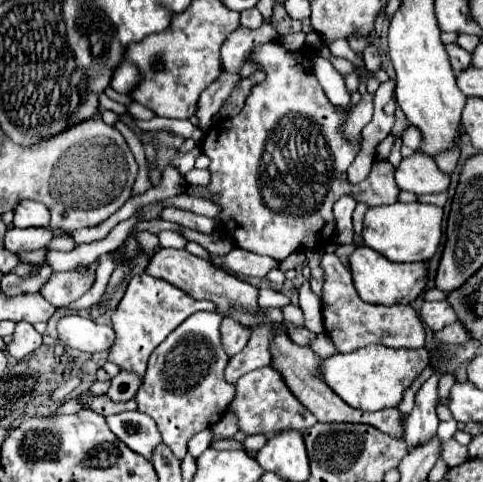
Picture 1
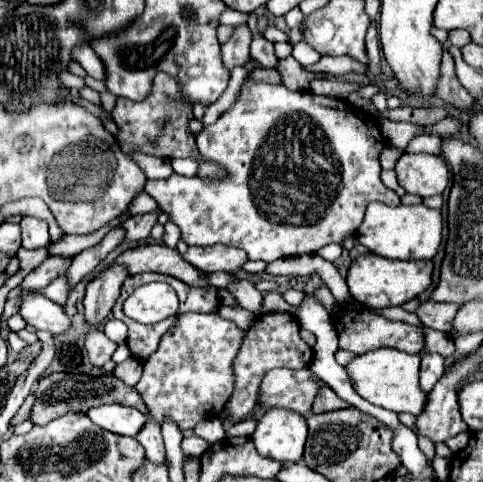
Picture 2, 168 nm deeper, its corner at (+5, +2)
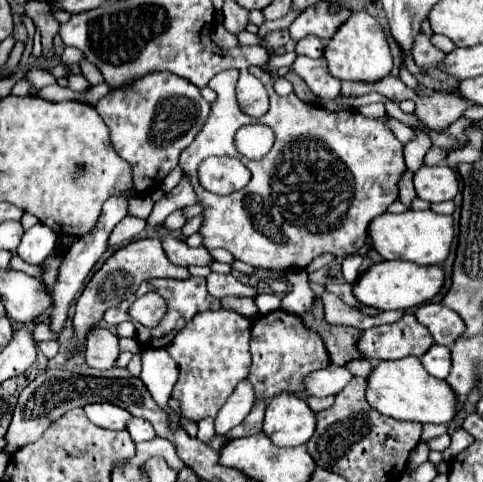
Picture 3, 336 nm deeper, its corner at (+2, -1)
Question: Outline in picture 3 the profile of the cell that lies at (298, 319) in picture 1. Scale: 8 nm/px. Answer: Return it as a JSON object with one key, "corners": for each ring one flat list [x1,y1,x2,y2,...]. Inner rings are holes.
{"corners":[[275,310,269,314,263,314,257,318,251,326,251,356,253,364,249,370,247,380,251,382,255,390,255,402,271,400,277,394,291,392,291,394,303,394,303,376,309,372,315,372,319,368,325,368,329,364,329,354,323,346,323,340,319,334,305,328,303,320,295,314]]}

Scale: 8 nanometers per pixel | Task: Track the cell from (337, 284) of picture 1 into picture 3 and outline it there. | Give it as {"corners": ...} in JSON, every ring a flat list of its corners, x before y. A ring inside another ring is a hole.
{"corners":[[407,312,395,324,381,324,361,332,357,340,357,350,367,360,395,360,401,354,423,356,433,344,433,336,417,318]]}

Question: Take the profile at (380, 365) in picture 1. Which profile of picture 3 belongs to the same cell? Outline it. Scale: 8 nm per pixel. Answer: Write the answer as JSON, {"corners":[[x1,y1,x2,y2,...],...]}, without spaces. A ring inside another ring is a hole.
{"corners":[[407,356,401,360,377,362,367,378,367,402,371,408,397,420,413,420,421,424,449,424,455,416,455,394,445,380,433,378,423,368,421,360]]}

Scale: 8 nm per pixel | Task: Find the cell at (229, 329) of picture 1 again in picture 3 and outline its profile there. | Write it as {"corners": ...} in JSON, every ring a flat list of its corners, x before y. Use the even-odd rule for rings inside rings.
{"corners":[[235,296,223,298,221,306,227,310,233,310,233,312,239,312,241,316,251,316,257,312,257,304,253,298,235,298]]}

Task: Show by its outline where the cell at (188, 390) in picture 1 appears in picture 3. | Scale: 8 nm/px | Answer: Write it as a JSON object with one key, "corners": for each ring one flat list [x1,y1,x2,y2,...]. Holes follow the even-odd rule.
{"corners":[[229,310,199,312,185,324,173,342,165,348,179,366,179,378,173,388,173,398,179,400,183,418,199,422,207,416,217,416,219,408,231,396,241,380,247,378,251,366,249,354,251,322]]}

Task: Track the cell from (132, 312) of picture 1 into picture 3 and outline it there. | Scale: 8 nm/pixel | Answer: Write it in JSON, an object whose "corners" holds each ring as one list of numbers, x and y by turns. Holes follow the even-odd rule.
{"corners":[[153,278,153,280,145,280,141,286,139,286,139,290,135,292,135,294,131,294,129,298,125,298,121,304,117,304,115,308,111,308,111,310,107,310,105,312,105,316,103,316,103,320,107,322,107,324,119,324,119,322,125,322,125,320,129,320,129,314,127,314,127,308,129,308,129,304,131,302,135,302,135,298,139,298,139,296,143,296,143,294,147,294,147,292,151,292,151,290,155,290,155,292,159,292,165,300,167,300,167,314,165,314,165,318,161,320,161,324,157,326,157,328,145,328,145,326,141,326,141,324,137,324,135,322,135,330,137,330,137,342,139,342,139,346,143,348,143,350,149,350,149,348,167,348,169,344,171,344,171,340,175,338,175,334,183,328,183,324,187,324,195,314,199,314,199,312,203,312,203,310,219,310,221,308,221,302,219,302,219,298,213,298,209,292,207,292,207,286,205,286,205,278,189,278,189,280,169,280,169,278]]}

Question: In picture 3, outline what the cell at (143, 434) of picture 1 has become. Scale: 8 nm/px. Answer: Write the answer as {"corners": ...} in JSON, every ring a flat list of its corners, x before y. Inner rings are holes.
{"corners":[[87,404,83,410,95,426,109,430,125,430,127,422,133,418,131,412,125,412,113,404]]}

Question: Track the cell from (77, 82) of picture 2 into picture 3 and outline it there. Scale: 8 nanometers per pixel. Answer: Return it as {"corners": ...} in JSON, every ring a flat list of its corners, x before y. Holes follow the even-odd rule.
{"corners":[[31,70,31,72,27,74,27,78,29,78,31,84,37,86,37,88,45,88,45,86,49,86,49,84,57,84,57,78,55,78,51,72,47,72,47,70]]}

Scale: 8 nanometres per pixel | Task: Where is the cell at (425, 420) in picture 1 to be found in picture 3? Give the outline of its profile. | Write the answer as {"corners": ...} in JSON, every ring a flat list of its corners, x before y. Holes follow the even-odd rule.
{"corners":[[433,344,427,354,421,358,425,370,435,376,435,378,441,378,445,380,449,370,451,370,451,352,447,346,439,346,439,344]]}

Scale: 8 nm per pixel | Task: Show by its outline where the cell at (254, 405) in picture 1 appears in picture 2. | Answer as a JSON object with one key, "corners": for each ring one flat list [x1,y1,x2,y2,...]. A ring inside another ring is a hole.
{"corners":[[272,369,266,373,260,387,260,405,264,409,284,407,308,415,314,397,320,389,320,379,306,369]]}

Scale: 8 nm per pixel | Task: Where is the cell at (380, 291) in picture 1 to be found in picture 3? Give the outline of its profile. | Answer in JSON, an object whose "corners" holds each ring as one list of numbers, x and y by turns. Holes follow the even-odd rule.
{"corners":[[377,262,369,266,353,284,353,296,377,310,409,310,413,306,421,306,429,302,443,286,443,270,441,266,419,266,411,262]]}

